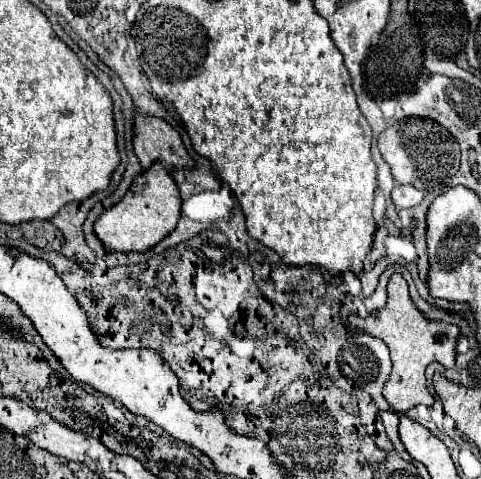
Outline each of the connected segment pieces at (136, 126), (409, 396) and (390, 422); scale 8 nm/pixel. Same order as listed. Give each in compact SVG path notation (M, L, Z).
M136 115L132 121L132 145L138 161L146 169L152 161L162 161L166 167L192 167L180 133L160 117Z
M394 273L388 283L388 303L384 309L370 313L366 319L360 319L358 315L350 317L350 325L366 331L372 337L378 337L386 343L390 357L392 357L392 373L382 389L382 395L386 397L388 405L404 413L416 405L432 407L434 397L428 393L424 383L424 371L432 361L438 361L444 367L452 367L456 359L456 341L460 335L460 329L450 323L442 321L428 321L422 317L422 313L416 309L408 295L408 285L400 273Z
M382 411L380 415L382 415L382 423L384 423L384 427L386 427L386 435L388 435L388 439L392 441L396 453L398 453L404 461L410 461L412 457L406 453L406 449L404 449L400 437L398 437L398 413L394 413L394 411Z

